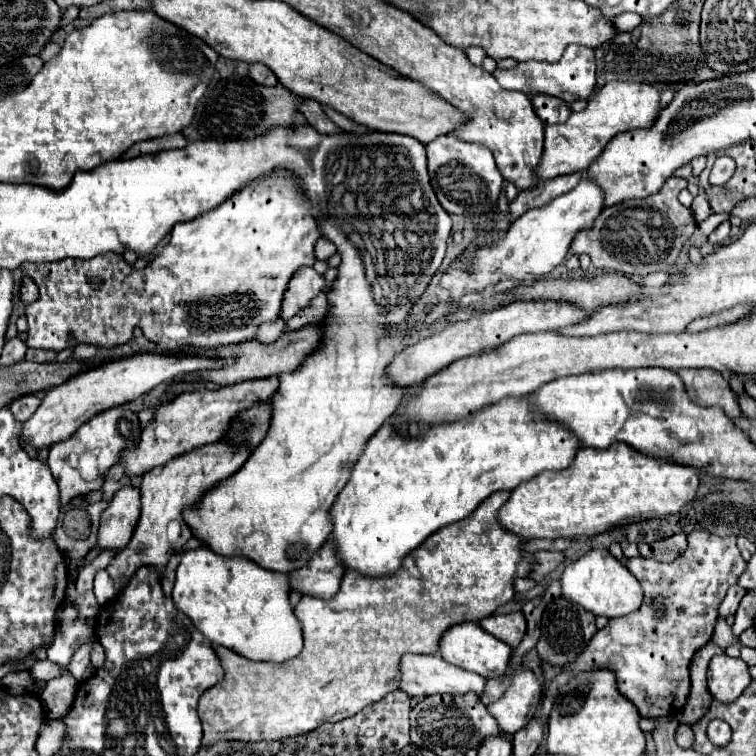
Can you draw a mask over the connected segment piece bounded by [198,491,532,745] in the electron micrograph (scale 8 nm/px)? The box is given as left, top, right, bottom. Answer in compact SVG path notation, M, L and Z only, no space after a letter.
M498 491L494 495L490 495L486 501L482 501L478 505L478 509L454 523L454 525L446 525L442 527L440 531L436 531L430 539L426 539L426 543L422 543L414 553L410 553L406 559L404 559L404 567L398 575L390 575L390 577L384 577L384 579L370 579L366 575L358 575L354 571L346 571L344 573L344 579L342 579L342 585L340 585L340 591L338 595L330 601L330 603L322 603L322 599L300 599L300 603L296 605L294 613L302 625L302 633L304 633L304 649L300 651L300 655L296 655L294 659L286 661L286 663L260 663L260 661L250 661L230 649L224 649L224 647L214 647L222 667L224 667L224 681L210 687L202 699L200 699L200 705L198 705L198 715L200 715L200 721L202 721L202 727L204 727L204 741L202 745L210 745L210 743L216 743L218 739L236 739L236 741L262 741L262 739L282 739L282 737L294 737L294 735L300 735L300 733L308 733L316 727L320 727L322 723L326 721L342 721L346 717L352 717L356 715L362 707L370 705L370 703L376 703L378 699L382 699L386 693L390 691L396 691L398 689L398 679L400 679L400 657L404 653L438 653L440 649L440 639L442 635L456 623L464 623L464 621L474 621L478 623L480 619L492 615L500 605L512 601L514 597L514 581L518 577L526 577L530 575L532 571L532 553L526 553L522 551L522 543L526 543L522 537L506 531L500 521L498 521L498 511L500 507L504 505L504 501L510 497L510 491Z

